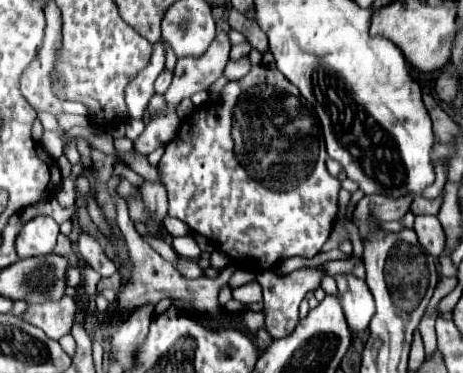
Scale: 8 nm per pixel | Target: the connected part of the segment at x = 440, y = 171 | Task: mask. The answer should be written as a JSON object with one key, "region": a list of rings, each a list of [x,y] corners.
{"region":[[[441,158],[436,162],[435,166],[435,181],[434,183],[425,189],[422,196],[427,199],[435,199],[437,198],[444,187],[444,184],[446,182],[446,172],[444,172],[444,166],[446,165],[446,159]]]}

